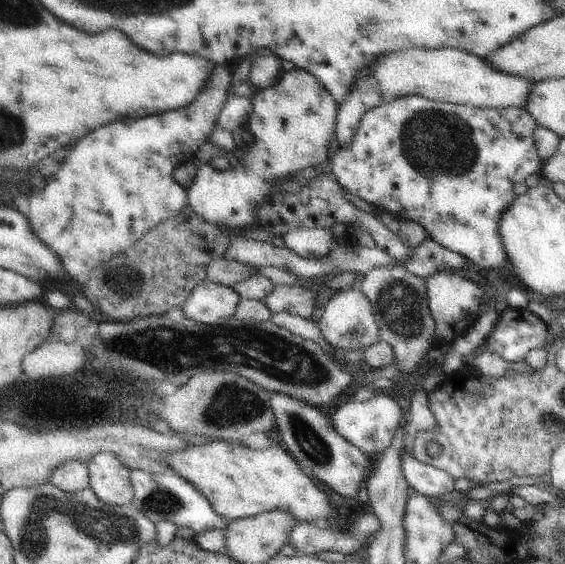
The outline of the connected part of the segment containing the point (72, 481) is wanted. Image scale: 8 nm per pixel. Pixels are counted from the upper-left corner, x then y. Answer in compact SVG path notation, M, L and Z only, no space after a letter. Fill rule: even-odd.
M67 461L57 467L49 483L66 493L78 493L89 487L89 466L86 463Z

